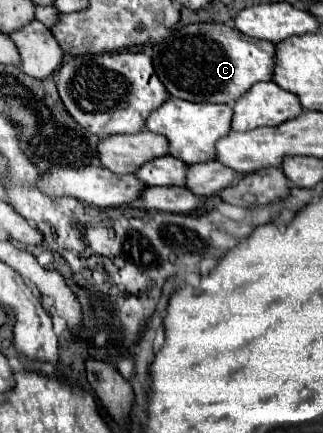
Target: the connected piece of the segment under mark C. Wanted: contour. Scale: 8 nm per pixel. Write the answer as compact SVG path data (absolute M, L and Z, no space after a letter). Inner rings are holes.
M189 24L151 44L153 68L165 90L189 102L233 104L253 84L269 82L275 62L275 46L267 40L245 38L229 26Z

